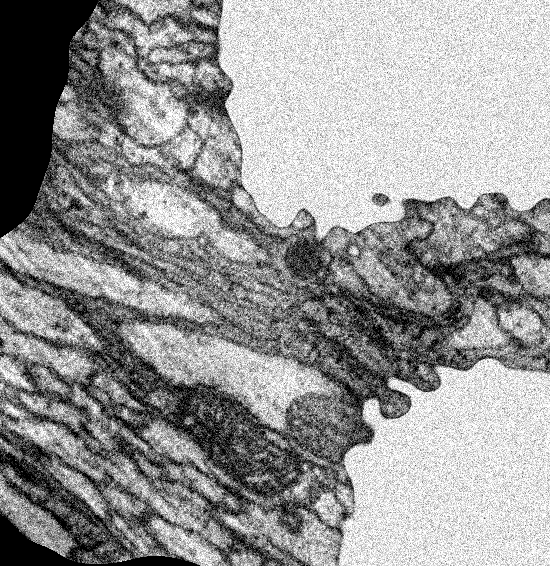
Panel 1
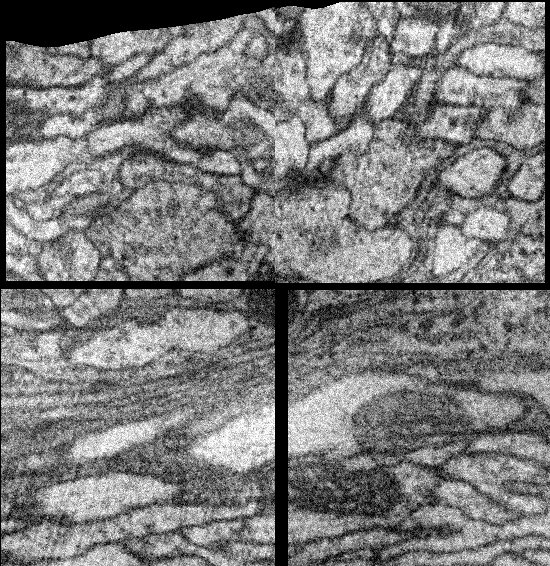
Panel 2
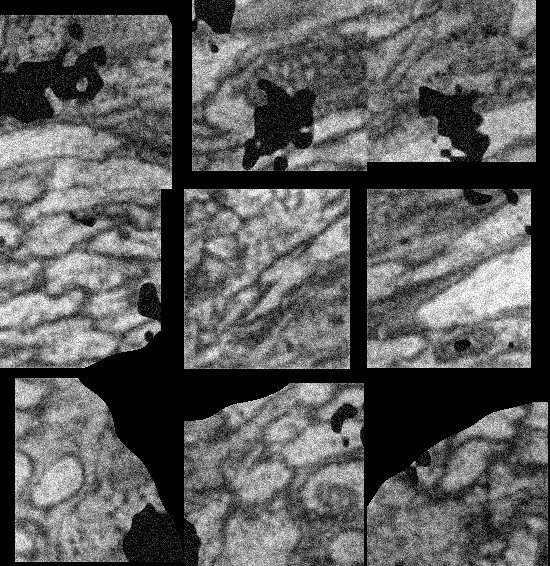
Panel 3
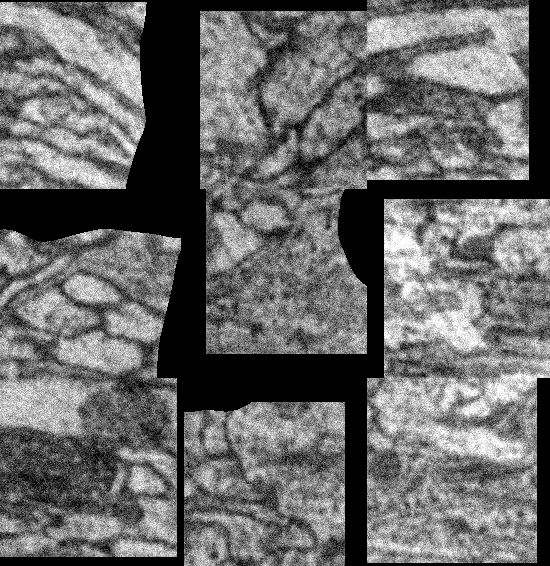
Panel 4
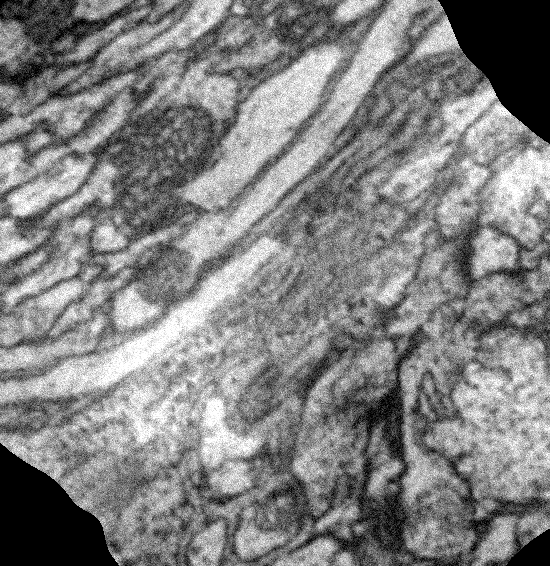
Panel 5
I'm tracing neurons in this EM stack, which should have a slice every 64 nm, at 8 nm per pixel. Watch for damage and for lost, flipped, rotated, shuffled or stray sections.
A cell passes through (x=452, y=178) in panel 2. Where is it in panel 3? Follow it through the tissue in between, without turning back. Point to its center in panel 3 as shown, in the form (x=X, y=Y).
(x=332, y=489)

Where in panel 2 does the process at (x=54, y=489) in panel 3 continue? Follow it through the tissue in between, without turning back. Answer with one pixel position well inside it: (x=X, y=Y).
(x=528, y=181)

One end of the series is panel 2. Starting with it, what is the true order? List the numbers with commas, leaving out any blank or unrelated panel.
2, 1, 4, 5, 3

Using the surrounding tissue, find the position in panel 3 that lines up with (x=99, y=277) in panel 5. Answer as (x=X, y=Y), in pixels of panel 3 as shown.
(x=36, y=202)

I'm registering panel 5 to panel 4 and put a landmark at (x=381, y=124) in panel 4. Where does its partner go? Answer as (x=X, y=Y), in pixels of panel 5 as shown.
(x=296, y=7)

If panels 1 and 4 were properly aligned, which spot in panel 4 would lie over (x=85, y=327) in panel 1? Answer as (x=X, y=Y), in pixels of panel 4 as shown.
(x=412, y=84)

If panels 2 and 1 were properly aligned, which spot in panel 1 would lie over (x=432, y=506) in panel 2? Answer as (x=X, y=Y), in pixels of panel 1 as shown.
(x=309, y=515)

